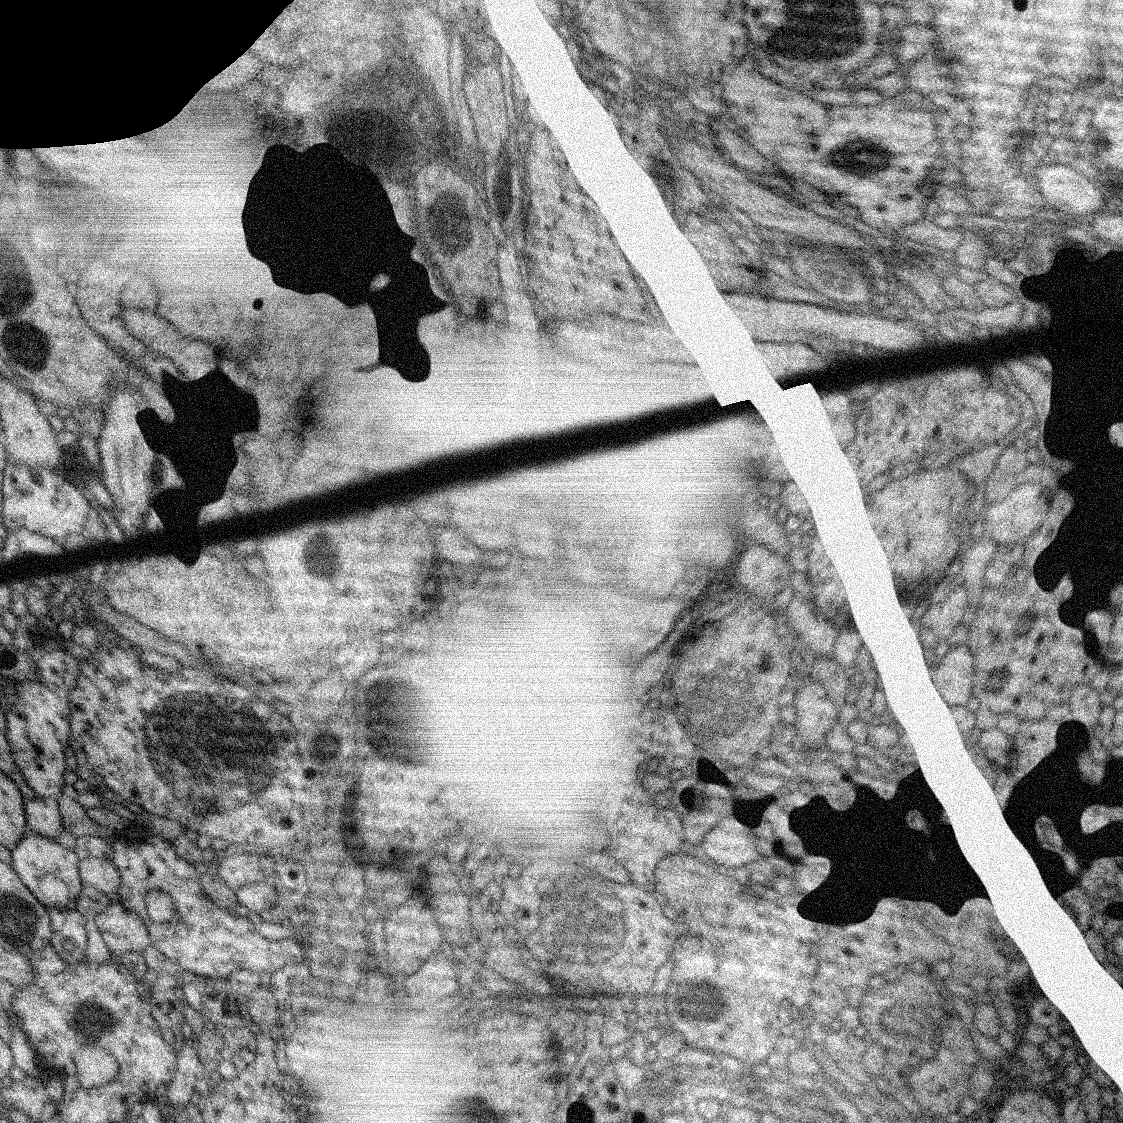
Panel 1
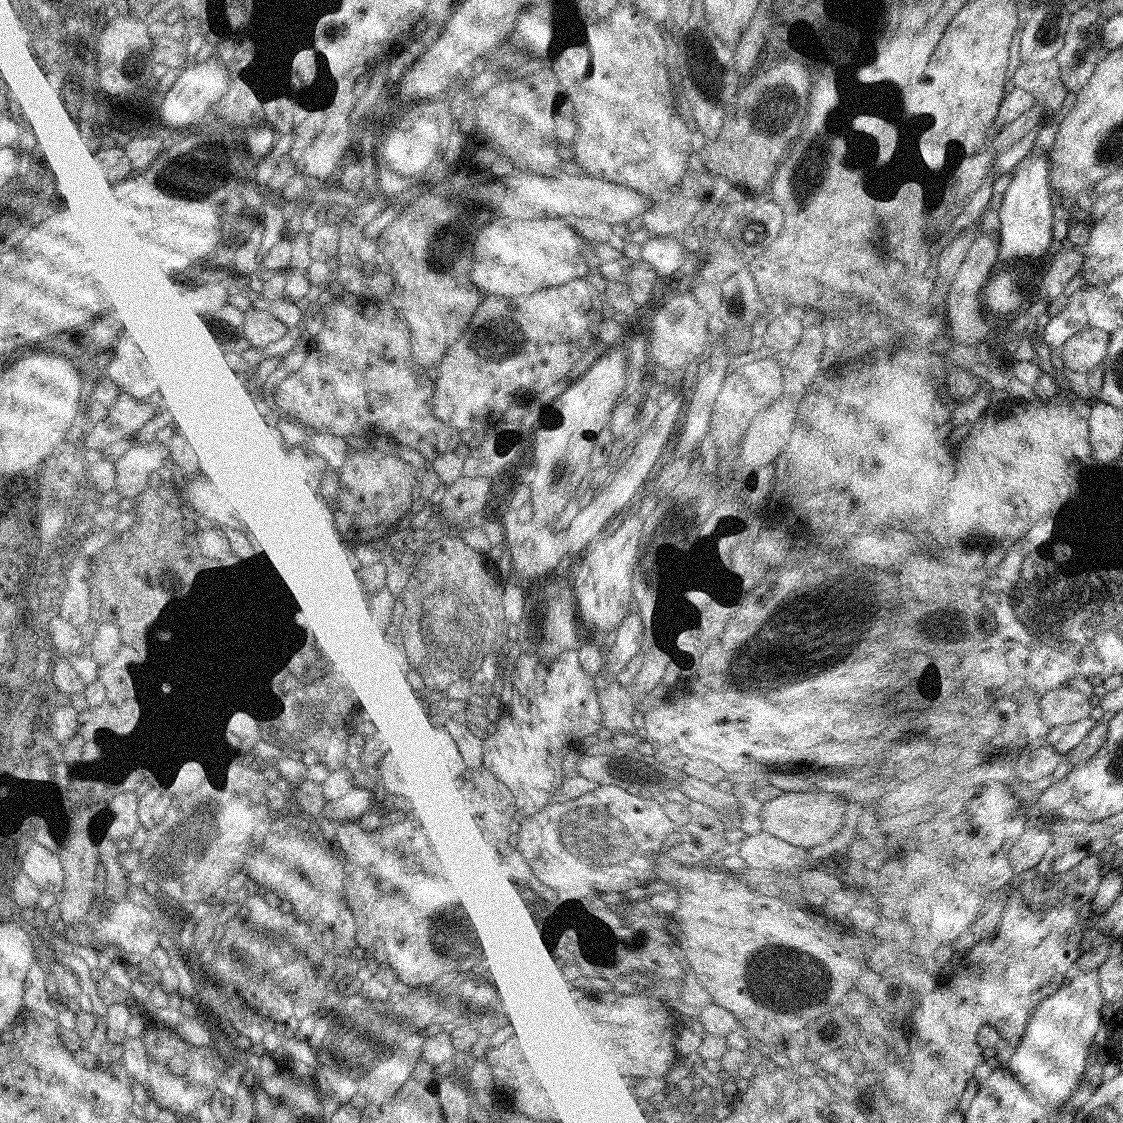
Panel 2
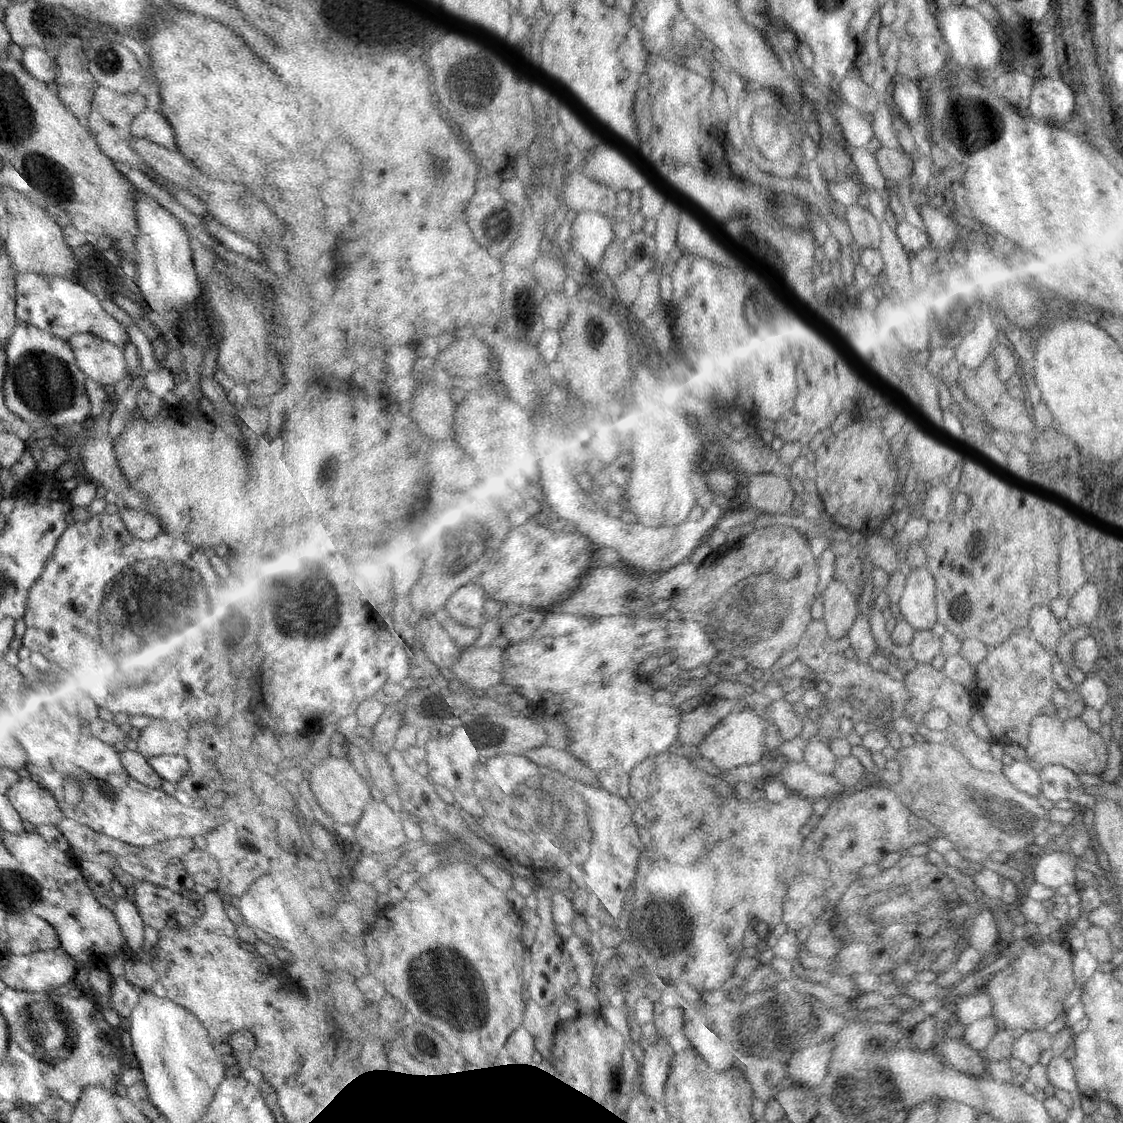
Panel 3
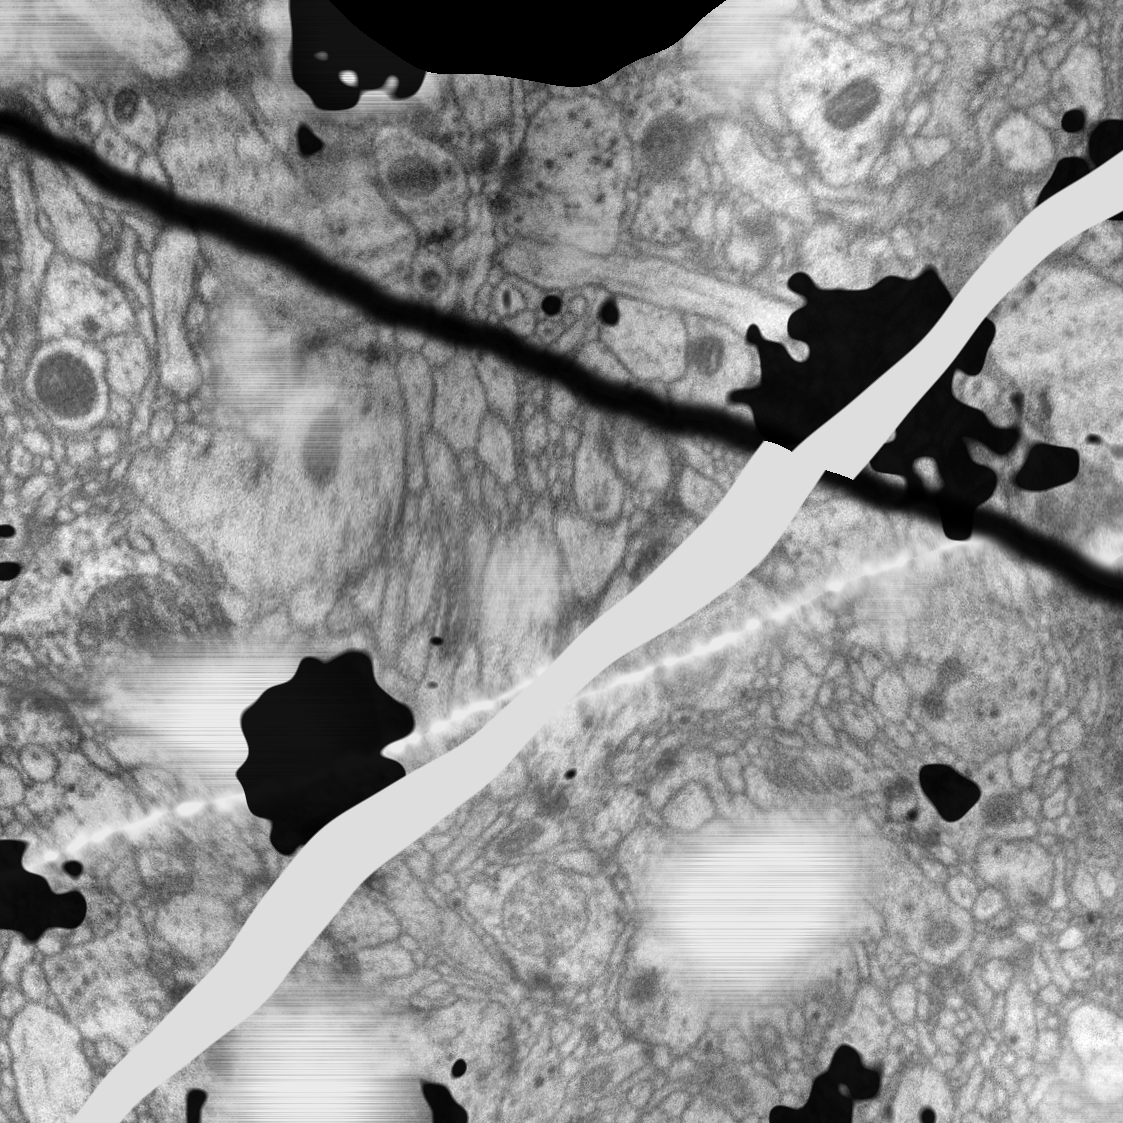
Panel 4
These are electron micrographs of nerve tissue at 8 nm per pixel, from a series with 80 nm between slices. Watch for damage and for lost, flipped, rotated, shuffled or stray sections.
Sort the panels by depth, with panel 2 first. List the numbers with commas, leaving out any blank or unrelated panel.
2, 3, 1, 4

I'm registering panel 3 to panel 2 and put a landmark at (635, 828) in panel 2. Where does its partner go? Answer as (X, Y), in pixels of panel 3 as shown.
(470, 776)

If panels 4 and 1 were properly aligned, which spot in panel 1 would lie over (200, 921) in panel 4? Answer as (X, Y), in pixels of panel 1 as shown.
(322, 1038)

